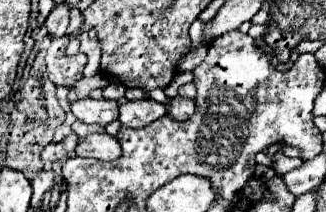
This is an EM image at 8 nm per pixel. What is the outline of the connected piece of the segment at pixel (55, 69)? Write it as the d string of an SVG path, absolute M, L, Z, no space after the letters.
M70 35L50 37L46 65L48 65L48 77L54 85L74 87L74 83L82 79L82 71L86 67L86 55L84 53L68 55L66 53L68 43L70 43Z

